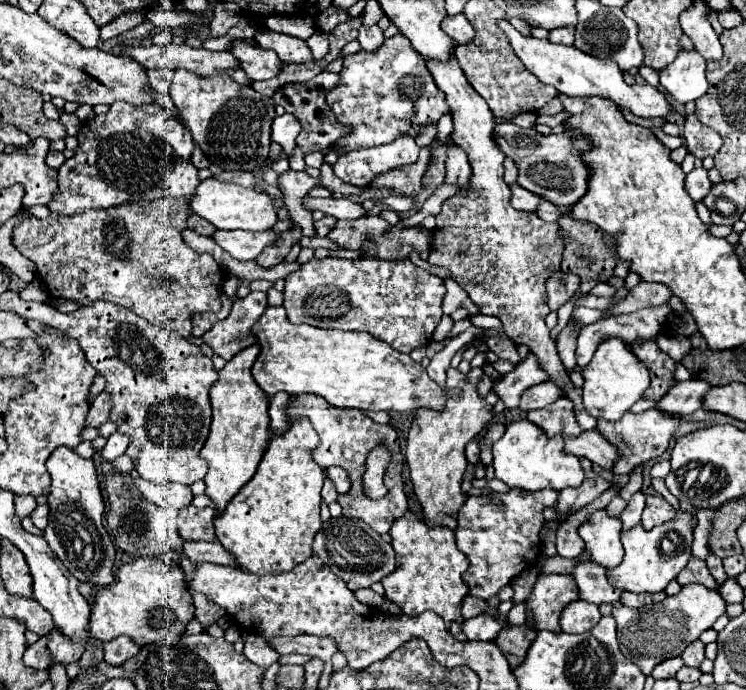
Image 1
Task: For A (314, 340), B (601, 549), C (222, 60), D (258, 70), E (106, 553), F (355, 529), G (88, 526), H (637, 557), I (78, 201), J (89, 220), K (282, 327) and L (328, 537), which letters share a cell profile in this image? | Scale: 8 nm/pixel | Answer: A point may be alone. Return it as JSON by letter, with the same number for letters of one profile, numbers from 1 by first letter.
{"A":1,"B":2,"C":3,"D":4,"E":5,"F":6,"G":5,"H":7,"I":8,"J":9,"K":1,"L":6}

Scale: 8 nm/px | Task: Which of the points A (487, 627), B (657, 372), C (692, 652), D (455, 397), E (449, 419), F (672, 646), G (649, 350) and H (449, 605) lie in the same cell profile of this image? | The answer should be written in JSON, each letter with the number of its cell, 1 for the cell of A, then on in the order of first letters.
{"A":1,"B":2,"C":3,"D":4,"E":4,"F":5,"G":2,"H":6}

